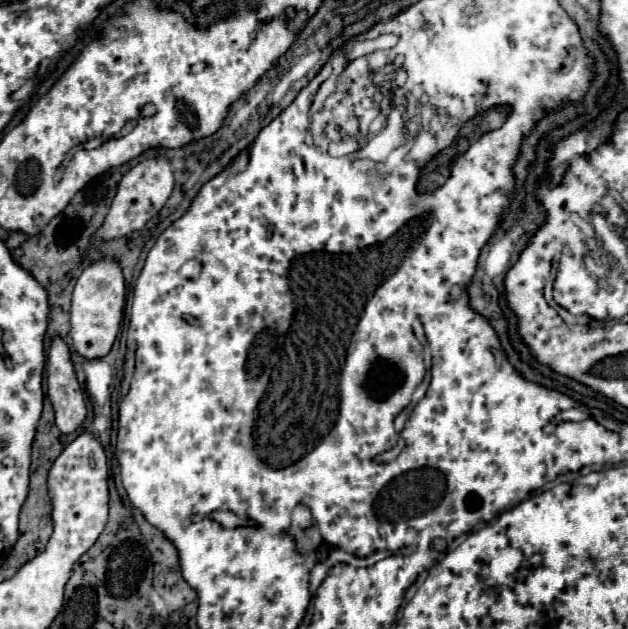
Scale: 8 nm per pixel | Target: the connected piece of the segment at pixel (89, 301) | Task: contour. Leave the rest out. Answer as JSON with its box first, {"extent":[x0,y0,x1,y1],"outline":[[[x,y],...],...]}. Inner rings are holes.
{"extent":[70,261,124,359],"outline":[[[96,261],[78,277],[70,309],[70,335],[78,355],[84,359],[100,359],[110,353],[122,321],[124,293],[124,277],[116,261]]]}

